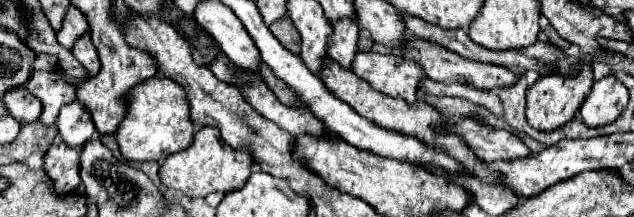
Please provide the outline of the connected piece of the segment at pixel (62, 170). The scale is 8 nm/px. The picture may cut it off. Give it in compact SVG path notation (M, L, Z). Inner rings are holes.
M54 143L44 157L44 171L54 183L58 195L68 195L80 185L80 151L68 149L64 143Z

